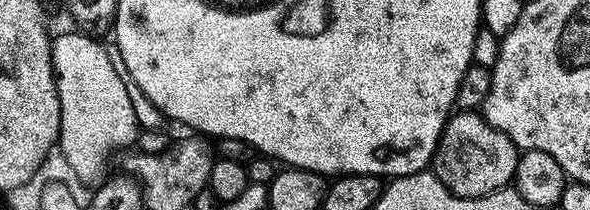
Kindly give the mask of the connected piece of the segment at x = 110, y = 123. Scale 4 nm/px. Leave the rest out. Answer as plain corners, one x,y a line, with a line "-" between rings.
61,34
52,39
52,44
53,72
57,76
57,95
61,105
59,150
61,146
61,154
65,157
66,164
73,169
75,177
97,184
102,181
101,172
109,152
120,146
132,147
137,141
139,125
137,126
137,110
133,107
132,96
129,95
131,86
123,77
114,55
109,55
95,39
88,38
85,34

